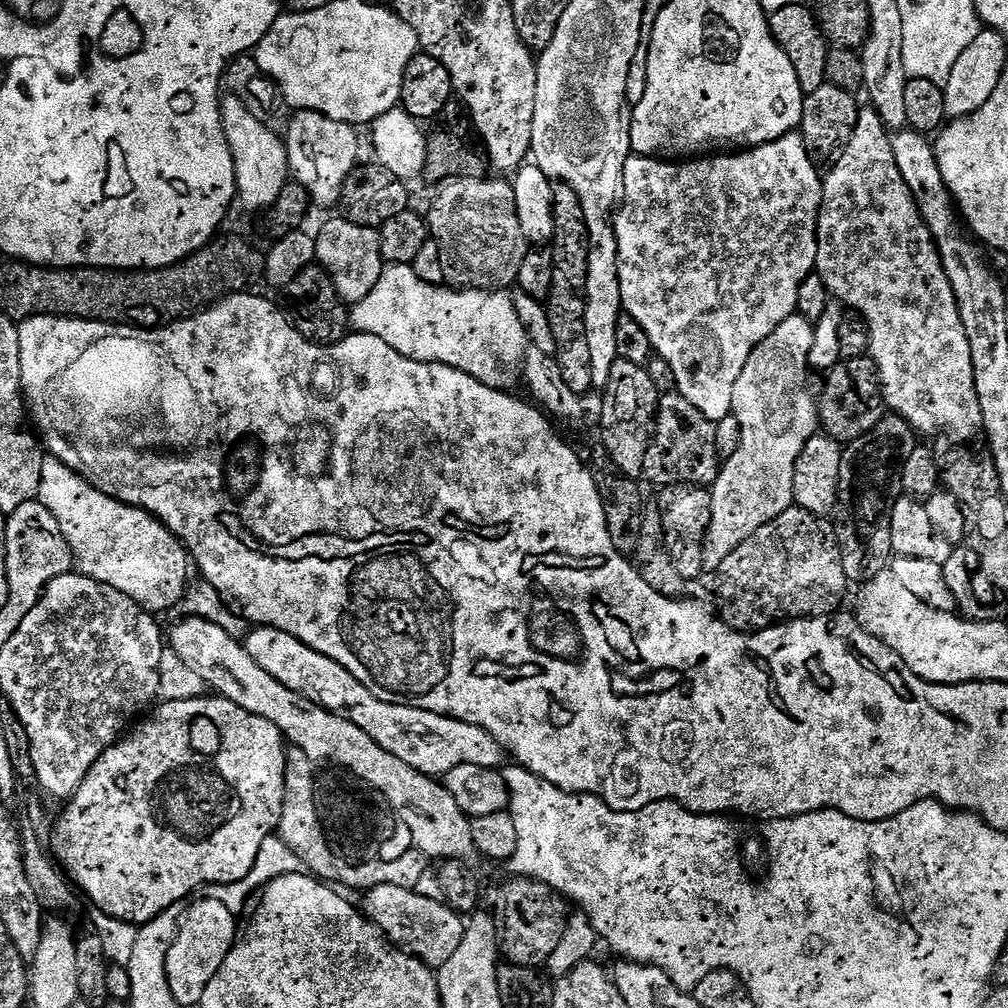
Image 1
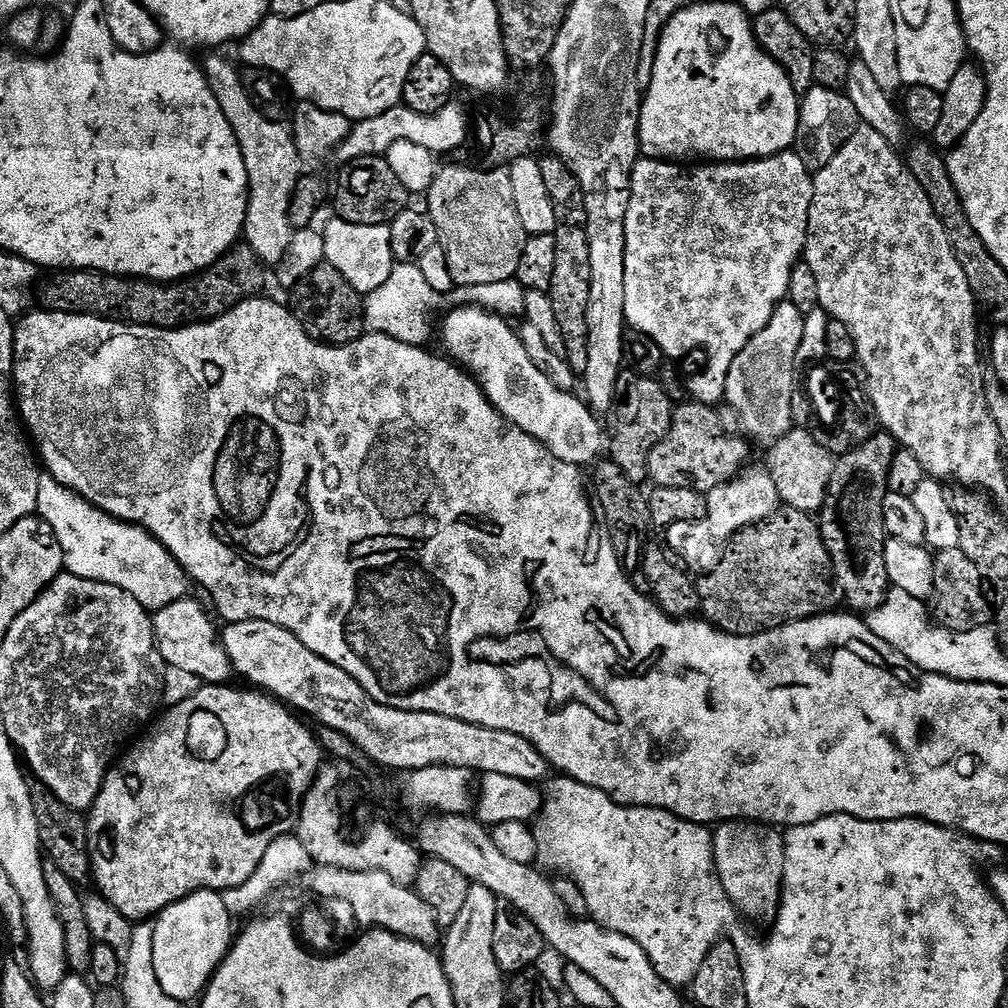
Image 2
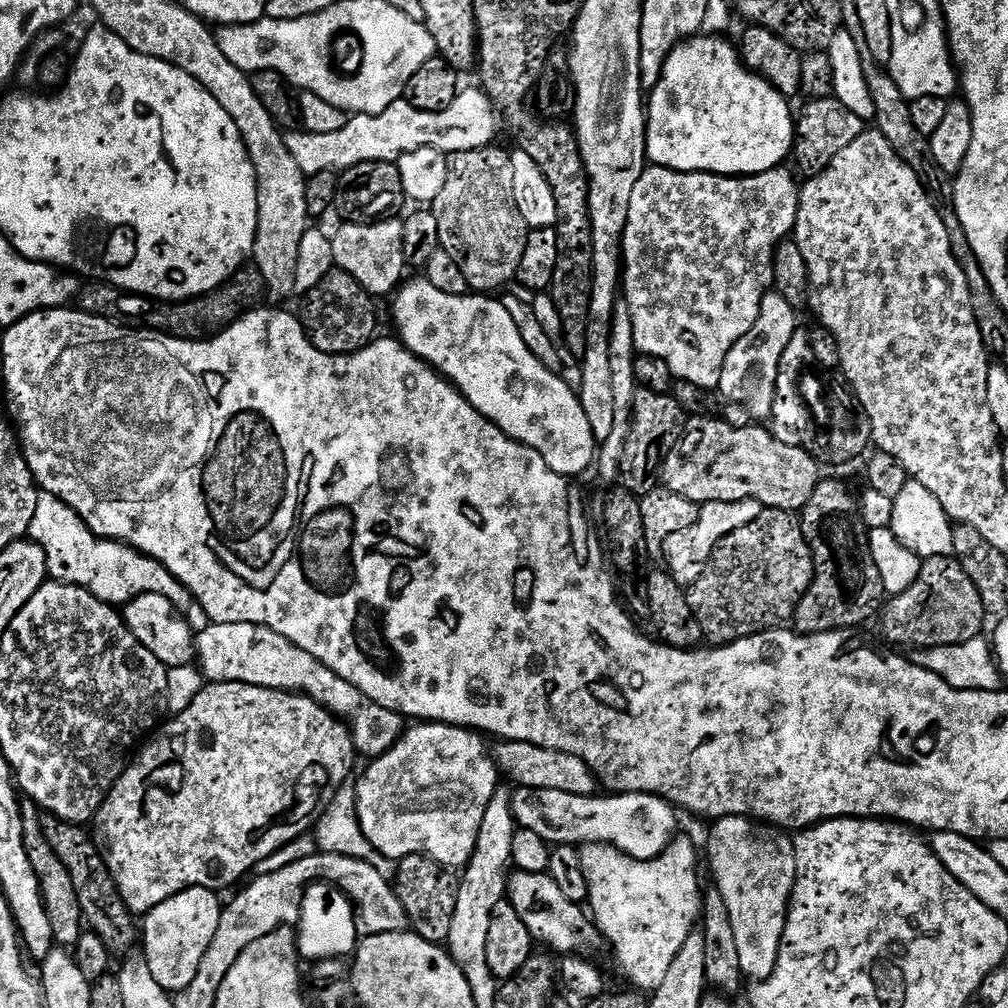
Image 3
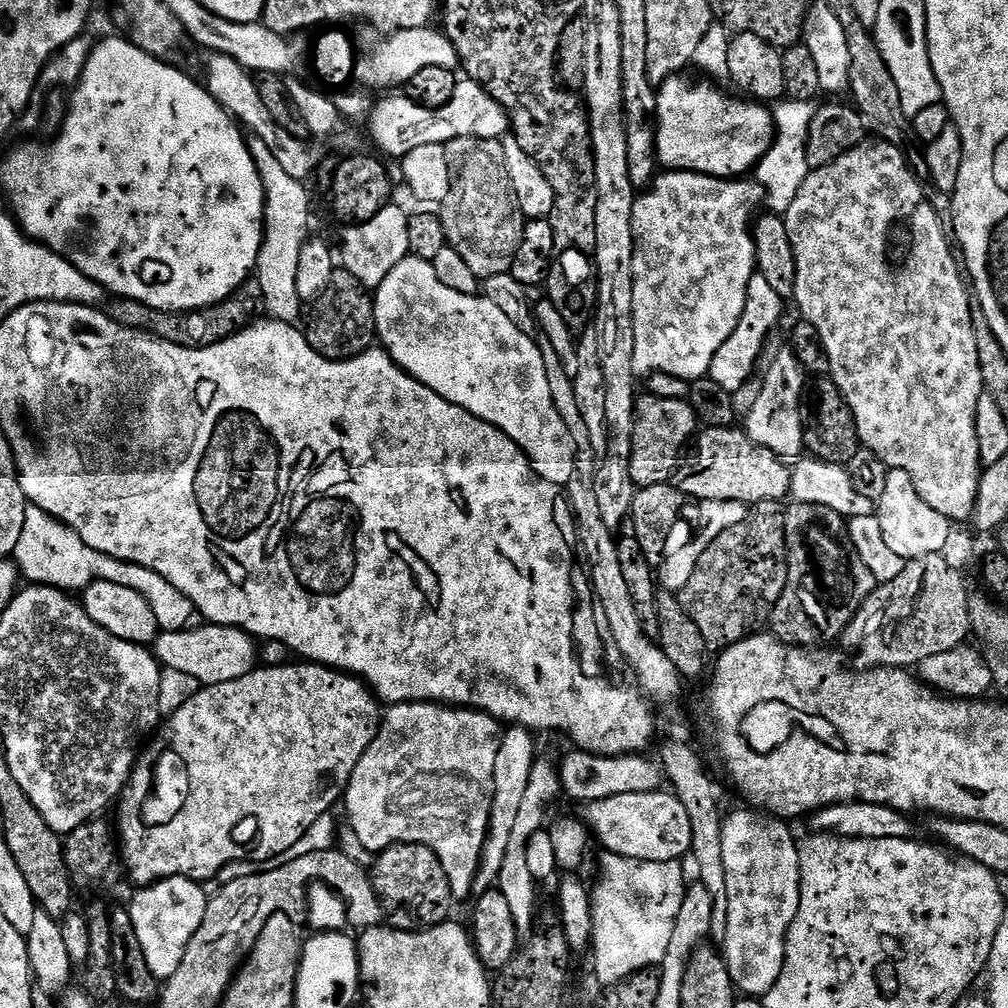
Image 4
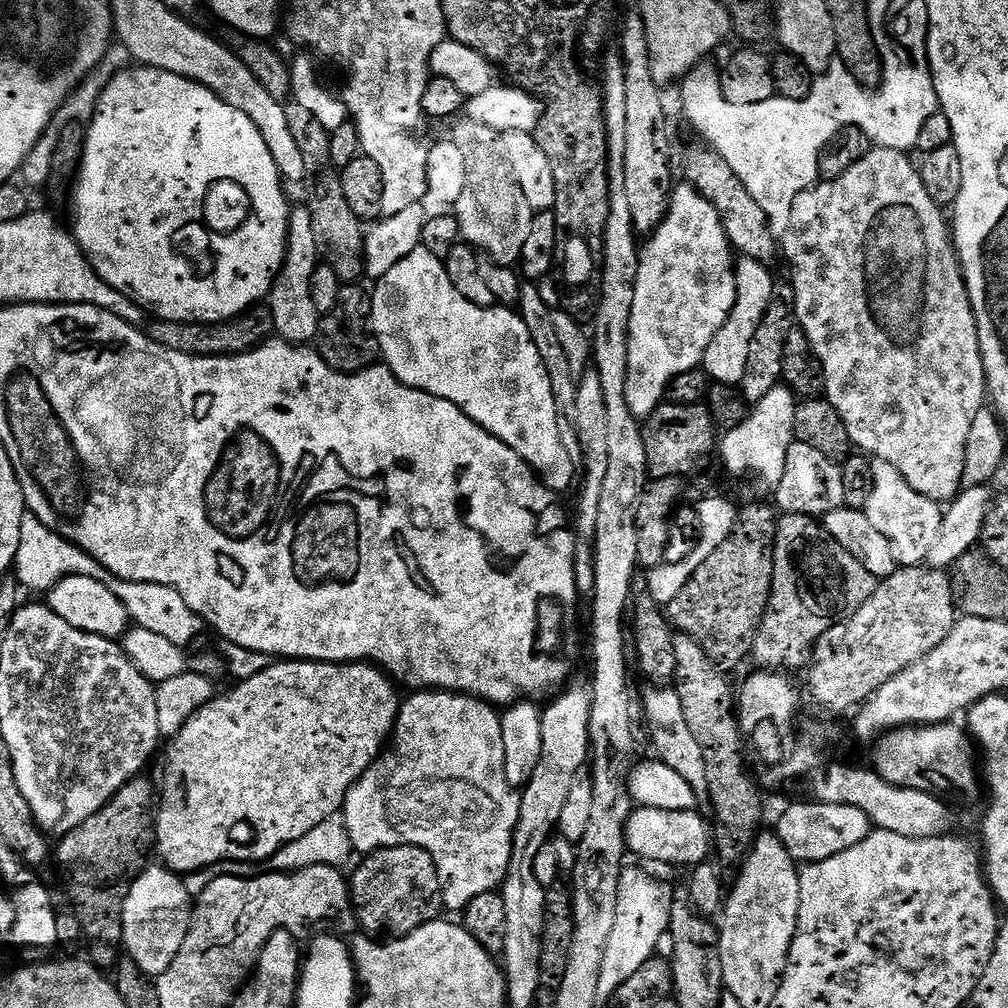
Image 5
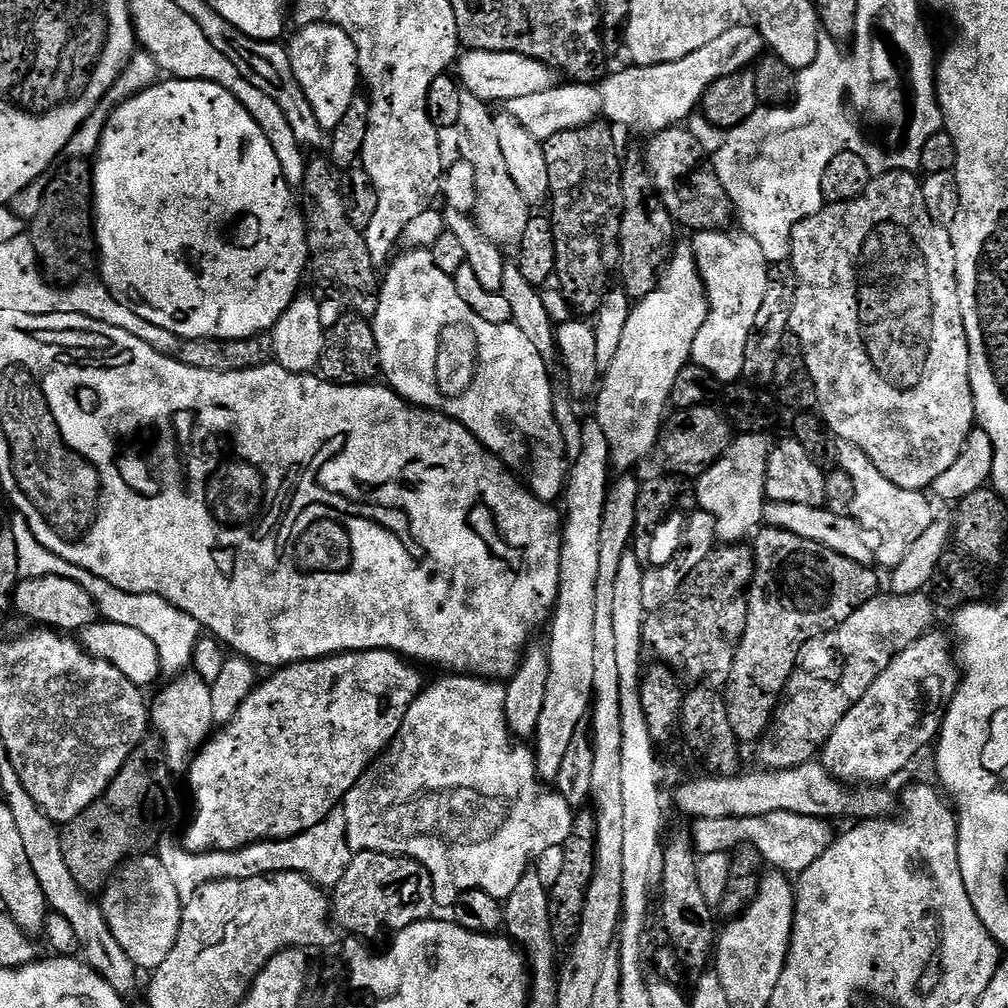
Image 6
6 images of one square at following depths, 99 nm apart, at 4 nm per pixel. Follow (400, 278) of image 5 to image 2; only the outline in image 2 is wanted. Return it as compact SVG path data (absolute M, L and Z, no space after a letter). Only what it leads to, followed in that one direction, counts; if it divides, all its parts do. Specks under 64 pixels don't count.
M456 306L453 312L444 320L444 325L439 325L438 340L444 343L443 351L457 365L463 366L470 373L473 380L480 385L484 396L498 411L505 416L518 430L530 434L539 444L544 444L562 462L577 466L595 465L601 459L600 451L606 448L606 432L600 429L597 415L588 407L579 395L571 396L571 391L558 387L554 381L526 354L526 346L520 340L519 331L511 328L509 321L503 315L488 311L487 308L475 306Z

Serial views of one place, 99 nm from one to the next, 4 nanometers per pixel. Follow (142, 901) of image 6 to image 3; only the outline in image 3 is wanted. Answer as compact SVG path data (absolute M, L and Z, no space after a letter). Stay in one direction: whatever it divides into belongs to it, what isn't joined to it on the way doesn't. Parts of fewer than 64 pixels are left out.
M187 888L154 906L143 917L142 954L150 966L150 974L154 974L154 982L170 994L181 992L194 982L194 974L198 974L198 966L218 934L222 901L216 896L219 895L211 888Z

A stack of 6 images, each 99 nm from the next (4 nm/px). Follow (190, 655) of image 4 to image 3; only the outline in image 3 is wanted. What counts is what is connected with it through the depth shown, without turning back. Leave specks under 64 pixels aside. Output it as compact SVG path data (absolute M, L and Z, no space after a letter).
M209 623L195 633L194 643L196 645L195 659L198 667L204 674L205 681L213 684L249 684L250 686L262 686L263 688L276 688L279 692L301 692L303 696L309 696L314 702L318 702L326 711L334 716L340 717L352 730L352 740L356 743L357 753L361 757L375 758L381 756L386 750L390 750L400 741L406 727L405 717L399 716L394 710L386 710L386 706L378 706L362 690L350 686L334 670L330 670L314 654L306 654L294 642L282 638L274 630L257 624L214 624Z

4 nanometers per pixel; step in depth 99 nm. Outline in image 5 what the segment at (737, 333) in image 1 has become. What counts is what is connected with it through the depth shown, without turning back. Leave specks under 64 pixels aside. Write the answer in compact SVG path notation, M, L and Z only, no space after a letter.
M684 182L681 185L681 188L680 185L673 187L666 218L645 239L648 241L643 241L640 249L634 310L630 310L630 354L626 382L626 406L630 406L632 415L637 418L647 418L660 407L674 378L695 372L703 365L705 350L730 318L736 301L736 274L732 260L734 249L718 210L691 184Z

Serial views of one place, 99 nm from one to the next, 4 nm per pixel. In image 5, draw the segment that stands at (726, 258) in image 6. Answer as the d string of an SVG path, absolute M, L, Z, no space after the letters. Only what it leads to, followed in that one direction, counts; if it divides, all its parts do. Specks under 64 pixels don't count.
M741 259L735 265L734 271L736 274L734 310L728 321L722 326L722 330L716 335L714 342L705 350L702 368L709 381L740 386L747 370L750 344L754 341L755 334L758 333L758 328L764 320L764 315L774 299L774 285L772 286L769 269L765 265L759 264L757 260Z

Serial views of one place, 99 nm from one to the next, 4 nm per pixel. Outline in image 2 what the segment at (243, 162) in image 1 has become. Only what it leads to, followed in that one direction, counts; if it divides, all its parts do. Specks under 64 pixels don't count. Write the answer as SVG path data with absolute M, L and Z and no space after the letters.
M208 56L202 60L202 67L210 90L214 90L218 98L218 106L222 106L222 114L226 114L226 122L230 122L238 138L238 146L246 162L248 209L244 219L243 243L248 244L266 266L279 266L286 258L286 250L290 250L294 229L288 211L296 183L302 175L302 157L296 148L296 139L284 124L266 118L256 109L250 94L246 94L241 69L236 69L226 57Z

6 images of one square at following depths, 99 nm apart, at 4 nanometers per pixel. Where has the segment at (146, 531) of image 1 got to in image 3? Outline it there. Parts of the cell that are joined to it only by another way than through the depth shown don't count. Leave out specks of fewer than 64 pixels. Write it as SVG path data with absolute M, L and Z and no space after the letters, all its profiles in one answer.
M41 491L38 510L34 510L34 518L27 521L27 525L28 536L42 548L48 559L48 575L53 581L84 588L113 606L123 606L142 594L162 594L162 598L172 603L173 609L193 607L191 592L166 570L166 566L128 544L96 536L73 508L54 498L54 494Z

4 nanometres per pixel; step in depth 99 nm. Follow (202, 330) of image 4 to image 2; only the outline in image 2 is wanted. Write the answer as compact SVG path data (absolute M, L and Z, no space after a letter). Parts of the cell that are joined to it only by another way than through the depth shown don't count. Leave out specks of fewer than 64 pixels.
M243 242L237 243L236 247L231 250L220 259L214 266L210 266L206 271L200 273L199 276L190 276L187 280L181 280L179 282L173 282L171 284L158 284L151 280L142 280L139 278L129 278L127 276L111 276L105 272L82 272L79 270L64 270L56 276L48 285L44 288L44 304L43 307L49 312L65 312L71 316L97 316L103 320L114 320L117 324L140 324L144 328L183 328L185 325L190 324L207 324L208 321L218 318L222 314L226 314L234 306L238 306L242 302L247 300L257 299L261 295L260 292L264 288L264 283L270 280L270 276L266 273L266 265L263 264L258 258L258 254L254 254L254 250L250 250L250 246Z

